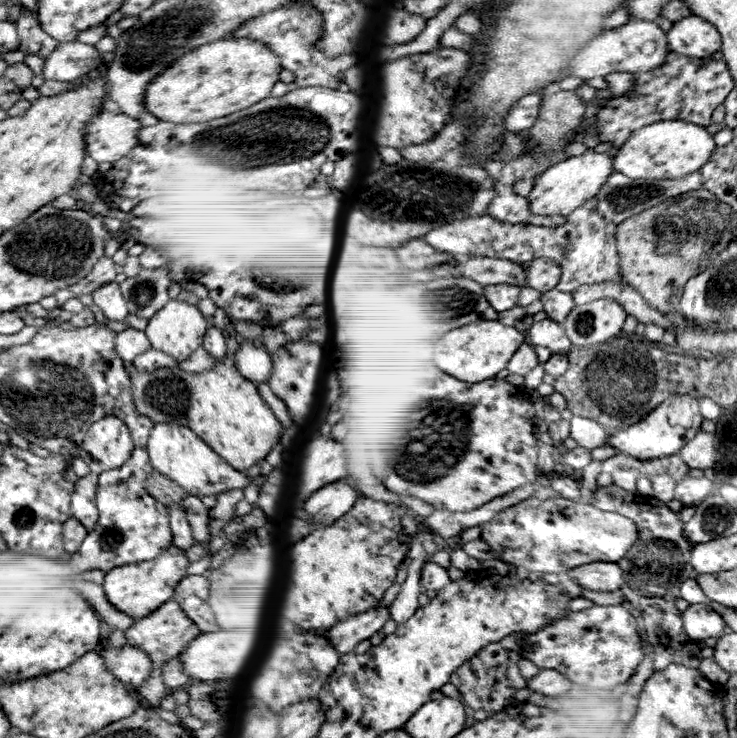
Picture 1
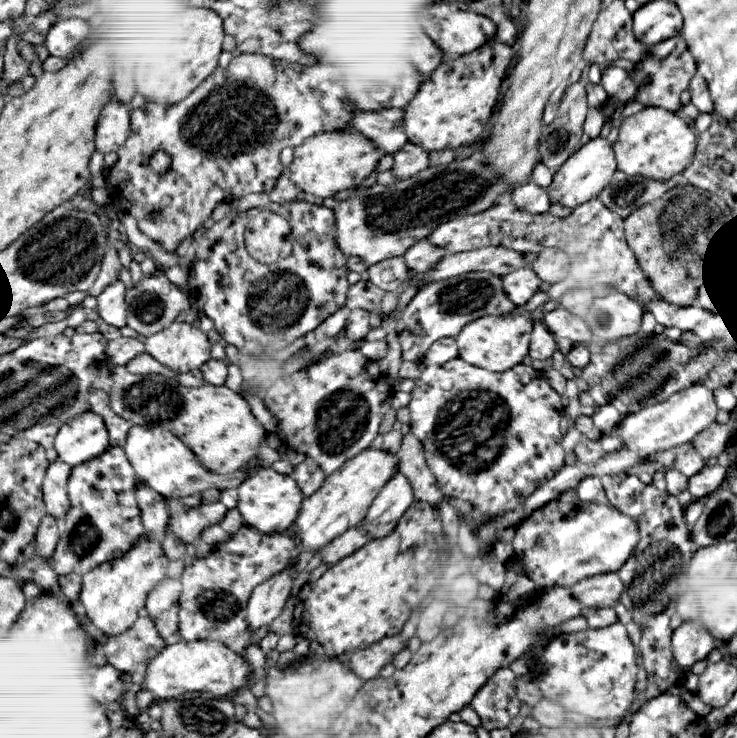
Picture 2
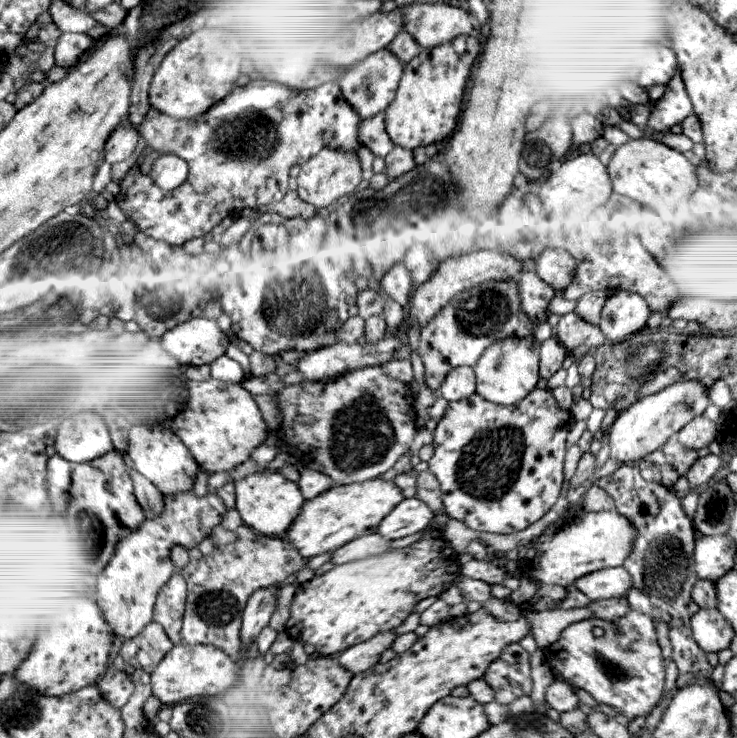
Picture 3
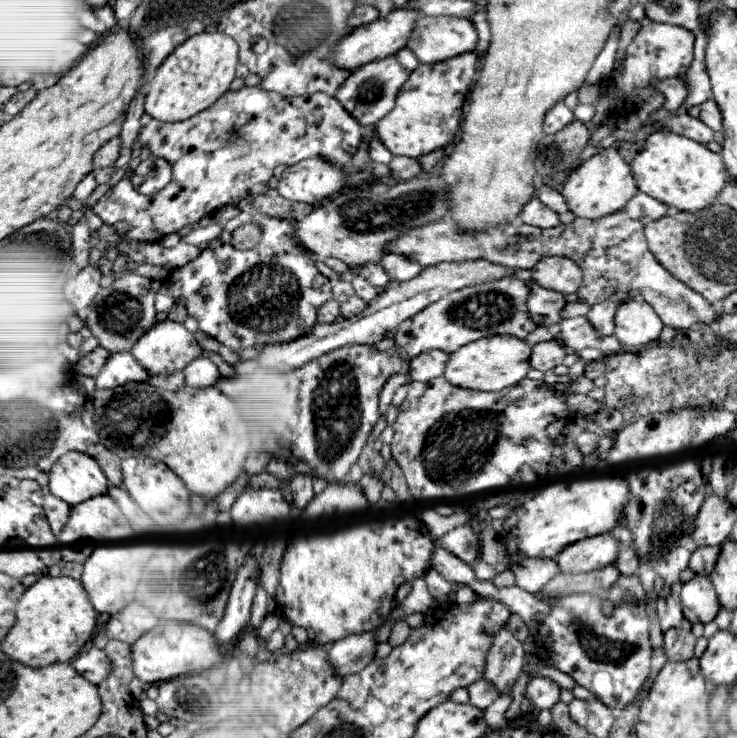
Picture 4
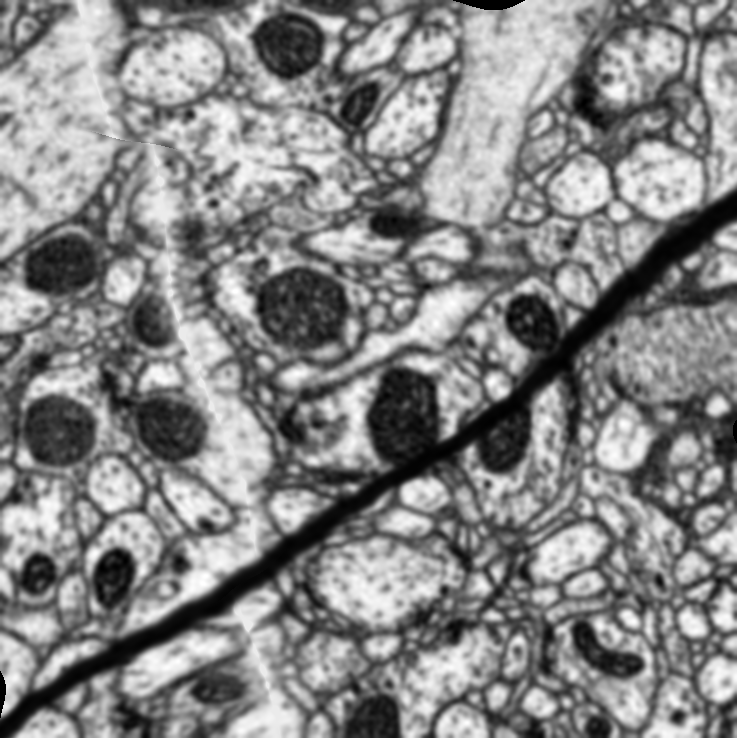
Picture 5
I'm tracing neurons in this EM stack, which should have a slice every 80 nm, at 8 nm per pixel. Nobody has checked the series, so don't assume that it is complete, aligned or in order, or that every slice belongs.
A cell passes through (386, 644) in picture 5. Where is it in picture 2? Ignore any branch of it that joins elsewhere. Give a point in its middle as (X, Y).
(366, 664)

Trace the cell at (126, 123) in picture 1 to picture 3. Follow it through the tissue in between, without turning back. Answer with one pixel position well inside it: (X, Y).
(122, 145)

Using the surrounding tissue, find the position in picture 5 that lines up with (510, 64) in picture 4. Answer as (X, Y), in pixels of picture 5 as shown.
(489, 70)

